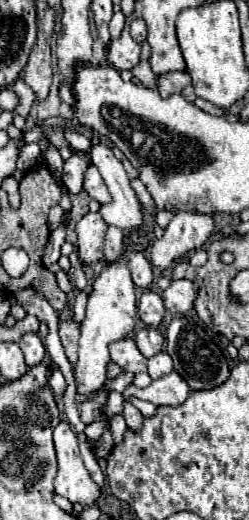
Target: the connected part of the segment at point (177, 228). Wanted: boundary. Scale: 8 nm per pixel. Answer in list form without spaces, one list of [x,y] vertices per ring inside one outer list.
[[[175,213],[161,239],[155,239],[151,247],[151,265],[159,271],[167,271],[177,257],[199,249],[213,231],[211,215]]]

